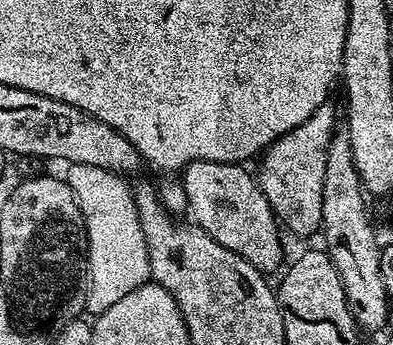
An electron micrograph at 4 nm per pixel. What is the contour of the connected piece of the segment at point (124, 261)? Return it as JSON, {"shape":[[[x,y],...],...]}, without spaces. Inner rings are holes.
{"shape":[[[71,163],[68,168],[65,178],[79,202],[79,210],[83,212],[85,228],[85,307],[88,312],[92,311],[92,316],[97,317],[109,309],[109,305],[121,301],[125,293],[133,293],[133,289],[148,282],[151,270],[145,235],[141,233],[132,188],[126,187],[116,172],[88,163]]]}

